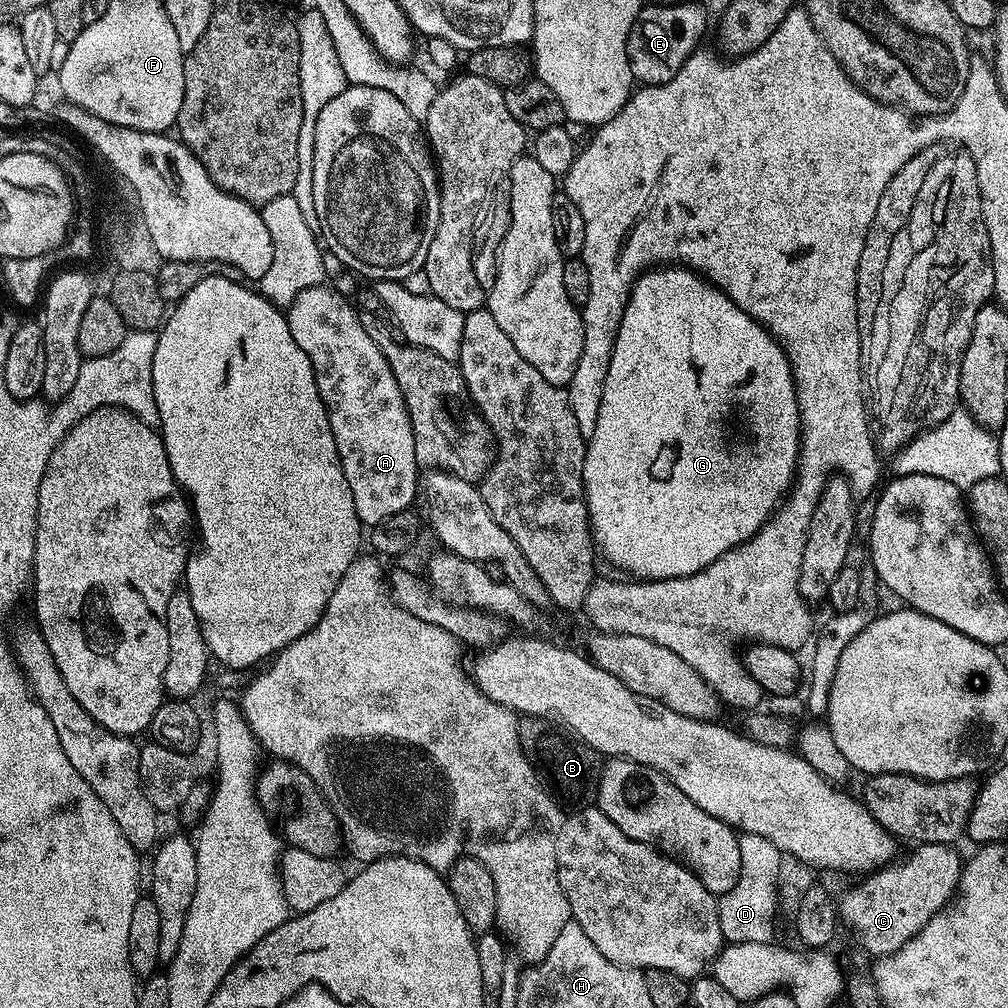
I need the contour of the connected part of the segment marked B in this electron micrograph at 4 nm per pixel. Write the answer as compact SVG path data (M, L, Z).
M521 715L516 729L520 735L520 744L524 748L526 758L532 763L533 770L535 770L541 781L551 789L555 799L561 805L567 806L569 804L569 809L579 810L597 803L600 795L600 774L602 771L602 757L599 752L596 752L579 736L565 730L559 723L542 716Z

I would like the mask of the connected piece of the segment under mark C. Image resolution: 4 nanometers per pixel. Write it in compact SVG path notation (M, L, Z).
M921 844L909 854L908 860L893 862L871 874L865 875L861 884L856 884L852 892L838 896L838 920L856 935L856 940L872 955L872 958L893 956L910 938L914 938L943 908L948 907L956 888L960 884L962 856L955 852L955 847L946 844Z

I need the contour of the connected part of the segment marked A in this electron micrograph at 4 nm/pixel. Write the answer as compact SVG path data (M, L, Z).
M328 287L302 290L286 315L294 342L310 358L318 394L326 406L338 446L342 474L346 474L350 494L354 494L354 510L358 510L361 525L371 526L390 518L390 514L398 514L398 510L413 507L412 499L418 496L414 430L386 354L366 334L353 301Z

